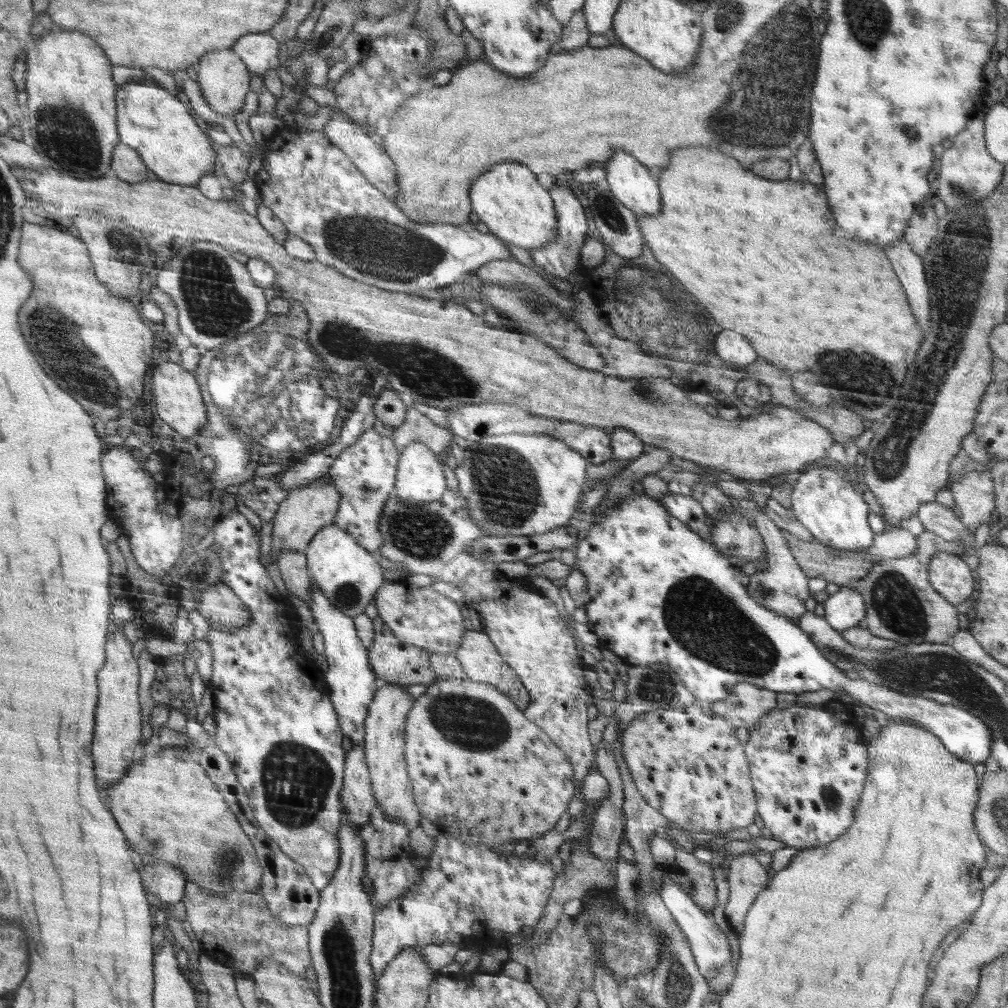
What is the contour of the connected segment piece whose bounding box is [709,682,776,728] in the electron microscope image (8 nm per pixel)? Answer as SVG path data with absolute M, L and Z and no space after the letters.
M738 684L733 686L732 698L724 702L714 702L709 708L722 718L736 722L736 728L753 728L757 722L776 707L776 694L752 686L752 684Z

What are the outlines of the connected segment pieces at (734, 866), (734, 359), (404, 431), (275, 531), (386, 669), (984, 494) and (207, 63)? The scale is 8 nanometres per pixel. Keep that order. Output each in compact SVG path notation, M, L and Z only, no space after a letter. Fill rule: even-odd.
M748 853L730 857L725 867L730 887L725 915L730 926L740 935L746 924L747 912L766 889L768 872Z
M722 330L720 338L715 342L716 355L732 368L742 368L755 362L756 352L748 344L748 340L732 330Z
M407 408L404 423L395 429L393 441L401 453L411 442L421 442L434 454L441 454L449 448L454 434L432 423L414 408Z
M328 474L324 477L329 479L328 483L321 484L317 479L310 485L286 493L286 499L282 500L272 520L272 554L278 555L283 548L291 548L302 553L320 529L333 524L335 514L339 512L340 492L336 491Z
M378 616L373 620L373 630L375 633L374 640L367 650L370 652L372 670L375 671L375 675L380 683L396 683L400 686L413 684L428 686L439 679L435 671L431 668L432 654L430 652L419 646L396 639L391 628Z
M966 472L950 486L956 506L953 513L974 535L982 523L991 524L994 511L995 488L989 472Z
M212 49L205 54L203 60L197 66L197 83L200 85L202 96L208 102L210 108L220 114L238 112L238 108L244 104L244 98L248 94L250 84L250 72L246 70L244 61L230 49Z

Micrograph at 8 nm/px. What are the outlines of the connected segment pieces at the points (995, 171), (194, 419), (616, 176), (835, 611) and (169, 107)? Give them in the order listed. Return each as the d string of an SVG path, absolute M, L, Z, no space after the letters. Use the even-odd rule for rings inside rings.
M983 114L971 118L966 123L964 130L952 137L952 146L942 153L940 158L940 171L937 178L933 178L936 183L934 193L946 204L948 210L960 208L961 206L972 205L974 202L982 202L999 185L1002 180L1005 163L994 160L985 148L985 117Z
M166 362L154 368L152 394L156 403L156 414L176 433L185 437L196 436L206 426L206 406L198 382L191 372L178 364Z
M616 150L604 162L605 182L624 206L639 215L655 215L663 208L660 204L658 183L638 158Z
M848 586L839 587L823 602L824 618L832 629L842 632L858 626L866 616L863 596Z
M130 83L119 88L118 103L120 143L136 150L160 180L196 186L204 174L214 173L217 156L210 148L210 140L176 95L158 84Z

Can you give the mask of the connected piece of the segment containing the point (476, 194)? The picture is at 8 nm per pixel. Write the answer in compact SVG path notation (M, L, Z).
M508 161L494 166L474 182L470 197L474 220L484 222L490 233L506 243L530 251L547 245L558 230L558 214L553 198L546 188L538 184L534 172L522 163Z

